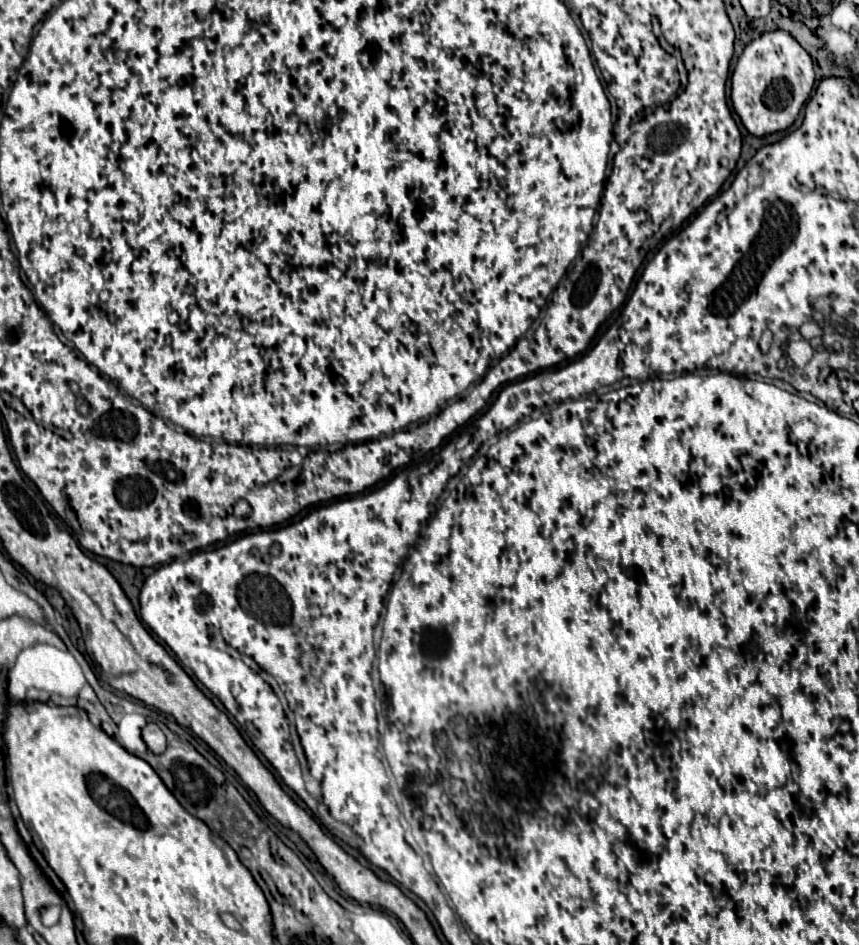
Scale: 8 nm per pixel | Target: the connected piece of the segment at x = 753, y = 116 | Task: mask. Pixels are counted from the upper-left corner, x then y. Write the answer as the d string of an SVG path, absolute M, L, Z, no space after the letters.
M780 30L764 32L752 40L736 62L732 74L732 106L746 130L766 136L786 130L810 99L814 86L814 66L810 54L792 38L792 48L780 48Z

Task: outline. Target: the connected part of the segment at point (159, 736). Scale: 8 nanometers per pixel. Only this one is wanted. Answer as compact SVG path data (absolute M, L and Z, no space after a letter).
M146 724L142 728L142 738L144 738L146 746L154 754L162 754L166 750L166 736L164 736L164 732L156 724Z

